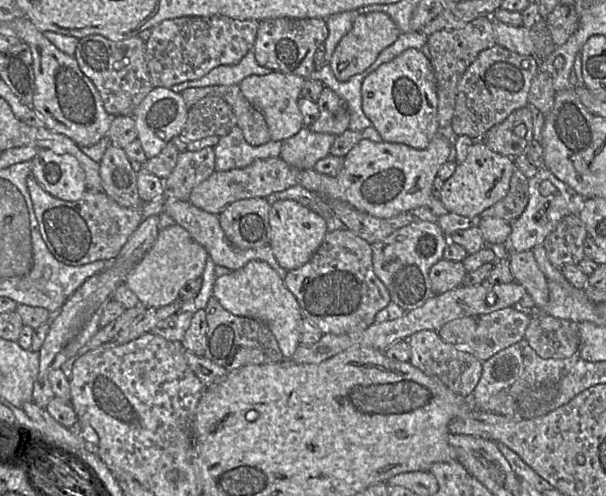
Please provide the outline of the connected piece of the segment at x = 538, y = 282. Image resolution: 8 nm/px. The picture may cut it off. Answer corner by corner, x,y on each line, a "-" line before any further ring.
533,250
508,255
514,282
522,285
534,300
535,307
545,308
549,303
547,278
539,268

